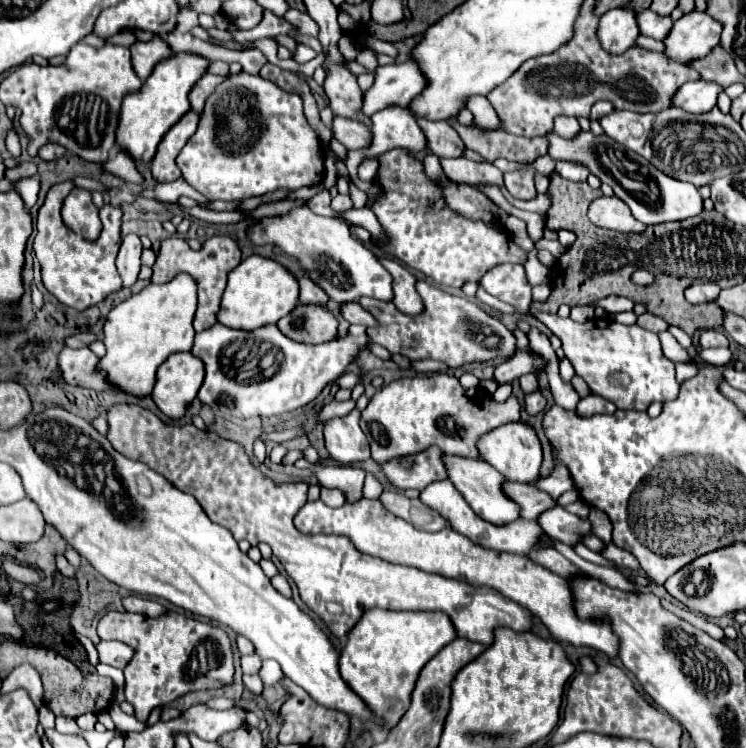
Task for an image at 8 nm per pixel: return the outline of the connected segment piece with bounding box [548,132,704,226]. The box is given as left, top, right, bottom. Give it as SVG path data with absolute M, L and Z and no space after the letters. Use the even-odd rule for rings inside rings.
M550 132L548 140L550 140L550 148L548 148L550 158L580 162L588 166L594 176L598 176L604 184L608 184L614 190L614 194L630 206L634 218L646 226L686 220L690 216L698 216L704 210L704 200L694 184L680 182L666 176L664 172L654 168L648 160L622 148L606 134L594 136L592 132L580 132L576 140L564 140L554 132Z

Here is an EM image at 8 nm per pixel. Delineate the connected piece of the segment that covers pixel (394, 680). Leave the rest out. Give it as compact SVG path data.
M374 608L352 628L340 654L340 674L364 698L368 708L386 720L384 730L390 732L410 708L410 694L424 664L456 636L454 624L444 612L394 612Z

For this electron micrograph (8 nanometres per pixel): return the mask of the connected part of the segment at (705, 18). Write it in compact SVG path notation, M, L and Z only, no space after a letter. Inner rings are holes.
M692 10L674 22L672 32L666 36L666 56L688 64L696 58L704 58L714 46L720 44L722 24L706 12Z

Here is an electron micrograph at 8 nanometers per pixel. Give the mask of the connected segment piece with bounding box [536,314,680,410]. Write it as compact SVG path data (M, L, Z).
M536 314L560 340L566 358L572 362L576 374L580 374L590 390L622 410L646 410L652 400L674 400L678 396L678 382L674 376L674 364L662 354L660 340L654 332L640 328L638 324L626 326L608 318L592 318L584 324L570 318L558 318L552 314Z

